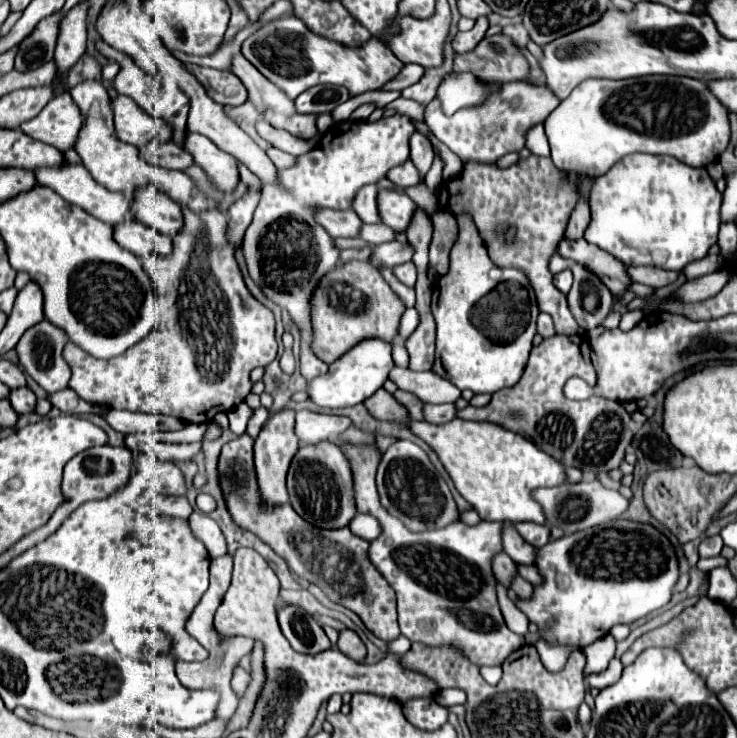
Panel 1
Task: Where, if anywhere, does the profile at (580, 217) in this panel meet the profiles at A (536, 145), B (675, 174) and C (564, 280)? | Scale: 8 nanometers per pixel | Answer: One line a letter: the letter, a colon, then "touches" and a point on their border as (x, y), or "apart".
A: apart
B: touches (586, 230)
C: apart

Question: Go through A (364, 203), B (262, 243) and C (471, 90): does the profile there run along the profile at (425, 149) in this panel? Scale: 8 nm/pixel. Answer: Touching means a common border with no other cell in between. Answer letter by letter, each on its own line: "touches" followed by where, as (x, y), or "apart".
A: apart
B: touches (408, 143)
C: apart

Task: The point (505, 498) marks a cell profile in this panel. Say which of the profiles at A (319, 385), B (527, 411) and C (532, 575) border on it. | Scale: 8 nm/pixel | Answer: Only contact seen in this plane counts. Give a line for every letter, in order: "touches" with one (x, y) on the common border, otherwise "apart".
A: touches (373, 393)
B: touches (515, 433)
C: apart

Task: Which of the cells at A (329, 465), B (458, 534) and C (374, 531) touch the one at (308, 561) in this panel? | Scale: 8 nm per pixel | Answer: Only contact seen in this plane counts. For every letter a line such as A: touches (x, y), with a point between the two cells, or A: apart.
A: touches (311, 523)
B: touches (387, 583)
C: touches (358, 534)

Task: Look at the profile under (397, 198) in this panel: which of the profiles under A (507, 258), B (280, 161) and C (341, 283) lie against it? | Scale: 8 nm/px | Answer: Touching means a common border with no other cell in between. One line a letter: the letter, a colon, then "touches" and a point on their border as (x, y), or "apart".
A: apart
B: apart
C: apart

